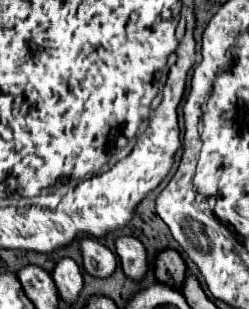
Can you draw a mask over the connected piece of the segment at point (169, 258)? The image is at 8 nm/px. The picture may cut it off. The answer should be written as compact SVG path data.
M176 249L158 251L158 255L154 259L154 275L158 281L180 289L182 281L186 277L186 265L184 265L184 259L180 257L180 253Z

